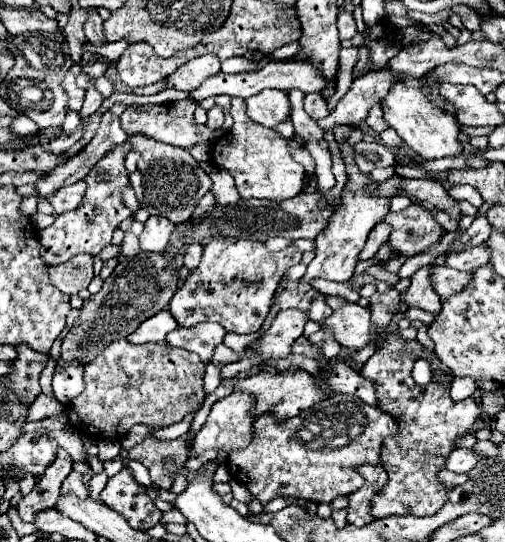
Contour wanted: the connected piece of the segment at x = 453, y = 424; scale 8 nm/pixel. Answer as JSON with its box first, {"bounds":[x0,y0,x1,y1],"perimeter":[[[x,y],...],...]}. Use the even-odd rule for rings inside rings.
{"bounds":[361,334,481,516],"perimeter":[[[385,334],[385,348],[375,352],[361,374],[377,384],[377,396],[381,410],[389,412],[399,422],[399,434],[385,440],[383,444],[383,468],[389,474],[389,482],[377,496],[373,496],[373,516],[433,516],[441,506],[445,506],[449,488],[439,482],[437,474],[445,468],[445,460],[453,450],[459,438],[473,432],[473,426],[481,420],[479,406],[473,398],[453,402],[449,390],[431,380],[429,386],[417,386],[411,378],[411,370],[417,358],[431,362],[433,370],[449,372],[433,354],[427,354],[417,340],[403,340],[399,334]]]}

